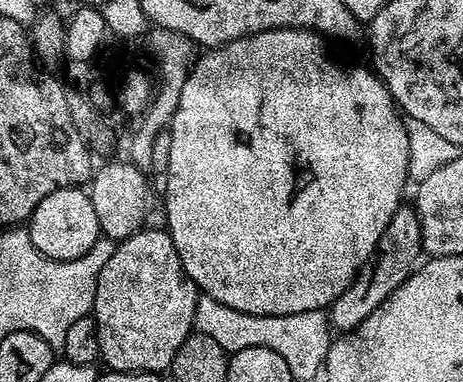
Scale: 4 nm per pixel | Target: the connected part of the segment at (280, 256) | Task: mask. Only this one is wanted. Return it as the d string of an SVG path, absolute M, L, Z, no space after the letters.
M266 29L260 33L251 33L248 37L242 37L236 41L230 41L224 45L219 45L215 49L206 50L202 55L196 56L195 63L191 69L186 70L187 78L185 85L181 89L181 99L177 105L176 114L169 126L171 142L169 143L169 167L165 174L167 180L167 222L165 228L167 234L173 239L173 247L177 247L177 255L189 275L189 279L195 284L200 294L207 294L217 299L218 303L223 303L226 307L231 307L234 311L247 312L249 315L295 315L298 312L326 310L332 303L340 297L349 287L349 283L359 274L360 269L370 262L375 255L375 248L385 231L389 227L389 219L404 204L403 188L409 185L409 135L406 134L406 123L401 116L401 110L391 97L391 92L385 87L385 83L378 73L367 69L363 65L342 65L337 58L331 54L328 38L322 33L317 33L313 29Z

